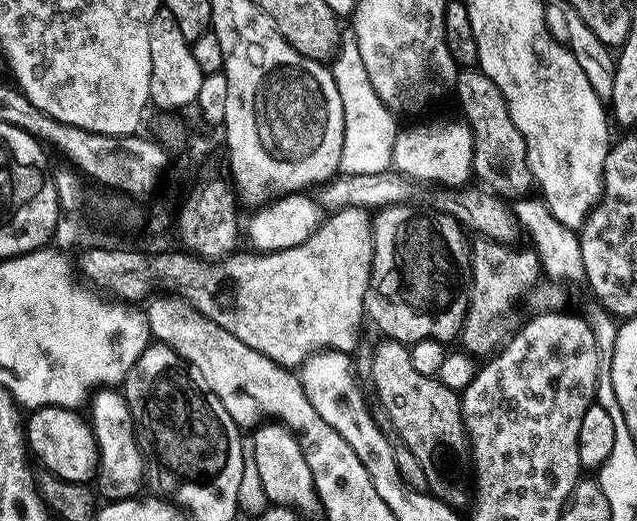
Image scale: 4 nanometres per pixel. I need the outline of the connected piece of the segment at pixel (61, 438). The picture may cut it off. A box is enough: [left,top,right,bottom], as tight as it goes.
[27,405,97,483]

